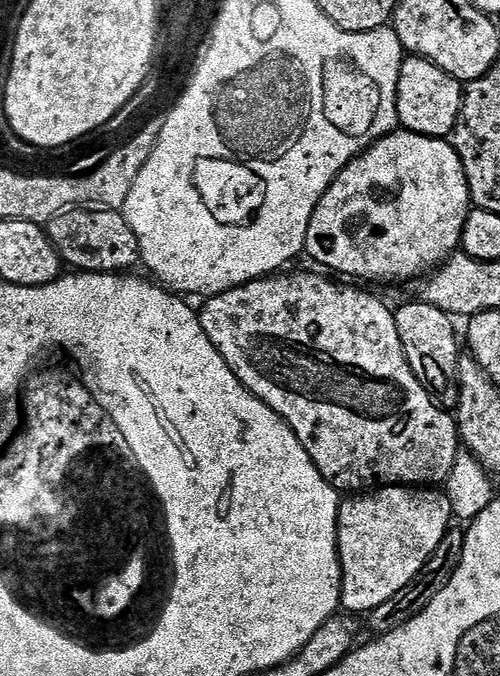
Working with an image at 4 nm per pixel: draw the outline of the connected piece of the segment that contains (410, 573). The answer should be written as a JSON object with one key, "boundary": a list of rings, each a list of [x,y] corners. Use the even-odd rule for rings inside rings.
{"boundary":[[[393,486],[369,490],[363,494],[349,495],[340,505],[338,526],[336,527],[336,544],[340,548],[340,602],[343,611],[348,614],[361,614],[360,612],[370,614],[375,608],[382,606],[382,602],[390,602],[390,598],[394,598],[394,594],[398,594],[398,590],[406,587],[426,566],[426,562],[432,557],[434,550],[438,550],[438,544],[442,542],[442,538],[448,532],[453,520],[452,507],[447,495],[443,491],[433,490],[428,486]]]}

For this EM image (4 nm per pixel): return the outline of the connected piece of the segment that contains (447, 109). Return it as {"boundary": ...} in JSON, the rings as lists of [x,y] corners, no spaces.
{"boundary":[[[409,55],[398,74],[396,109],[398,121],[407,131],[437,138],[451,137],[456,128],[460,104],[464,101],[461,81],[454,79],[446,70],[434,66],[434,62],[421,56]]]}

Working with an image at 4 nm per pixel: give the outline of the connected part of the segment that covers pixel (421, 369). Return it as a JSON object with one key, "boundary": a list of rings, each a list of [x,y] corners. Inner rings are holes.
{"boundary":[[[419,302],[404,304],[400,309],[397,307],[394,315],[398,326],[398,338],[402,342],[406,362],[410,370],[414,370],[414,378],[418,378],[424,389],[443,401],[445,405],[455,405],[458,391],[456,375],[462,358],[460,353],[462,344],[461,341],[460,344],[456,341],[456,328],[452,325],[455,324],[453,317],[438,310],[438,306]]]}

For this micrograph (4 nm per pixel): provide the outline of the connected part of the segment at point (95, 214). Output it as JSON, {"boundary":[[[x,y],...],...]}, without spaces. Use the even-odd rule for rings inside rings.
{"boundary":[[[67,208],[48,221],[46,231],[61,261],[65,265],[73,264],[73,269],[124,274],[141,263],[138,238],[134,230],[130,230],[130,222],[126,222],[123,211],[115,208]]]}

